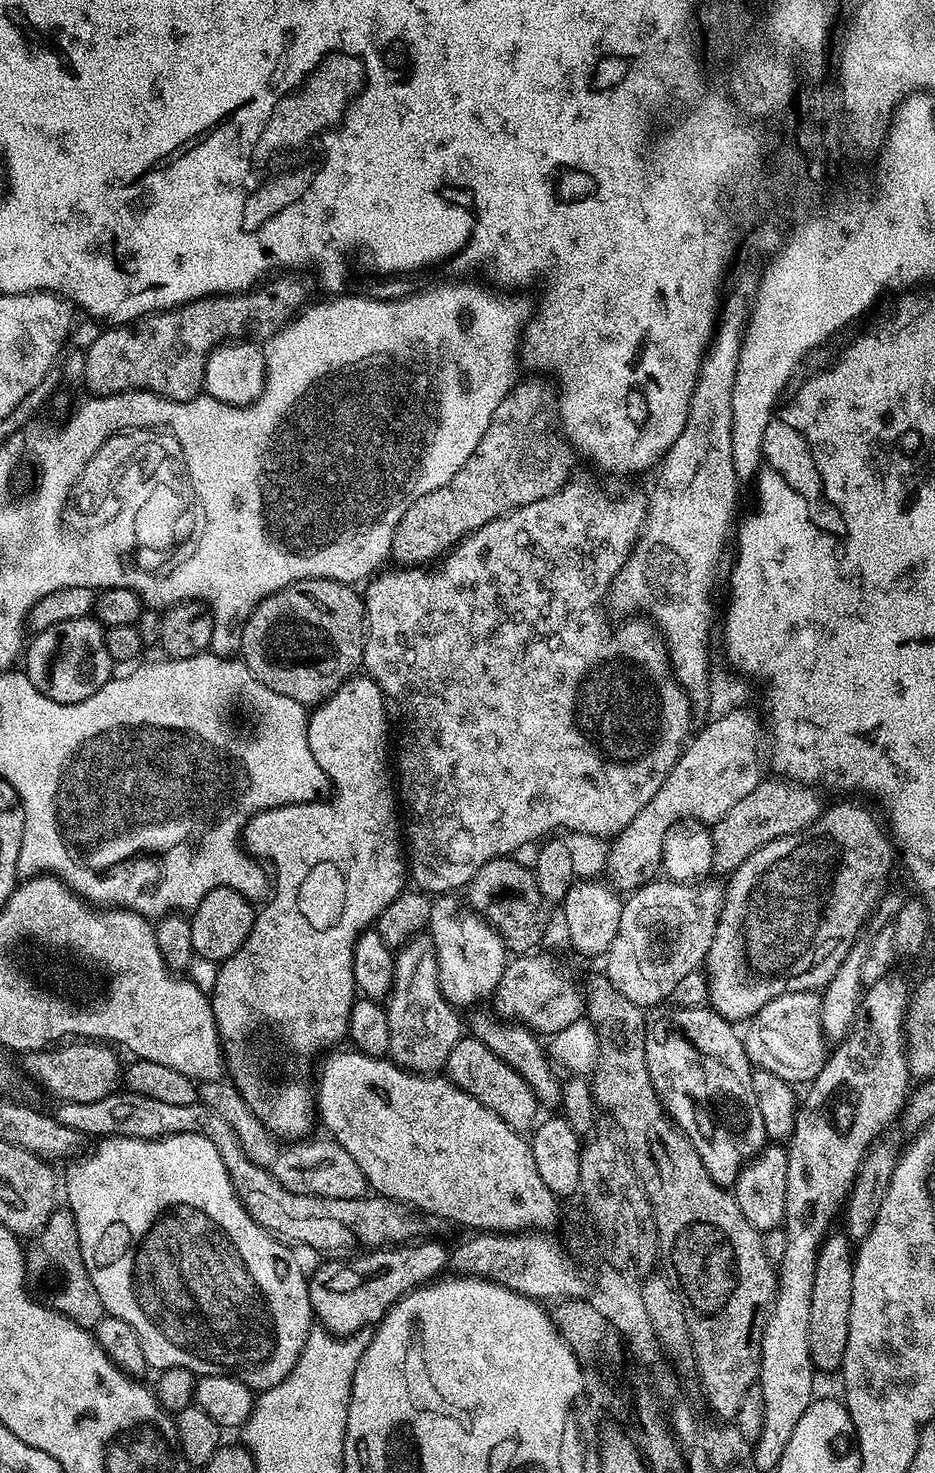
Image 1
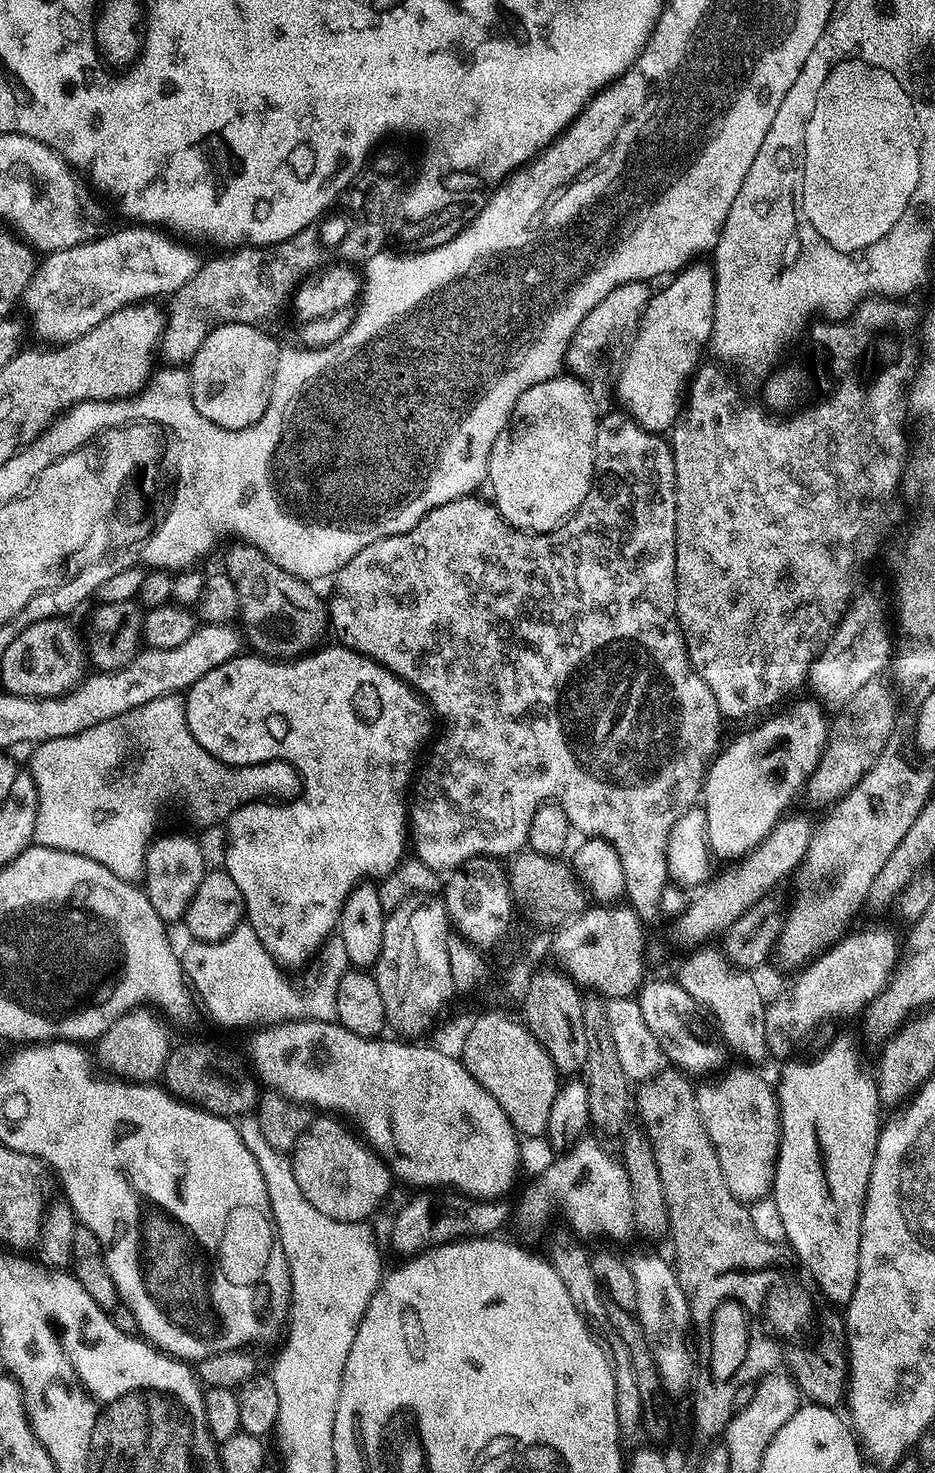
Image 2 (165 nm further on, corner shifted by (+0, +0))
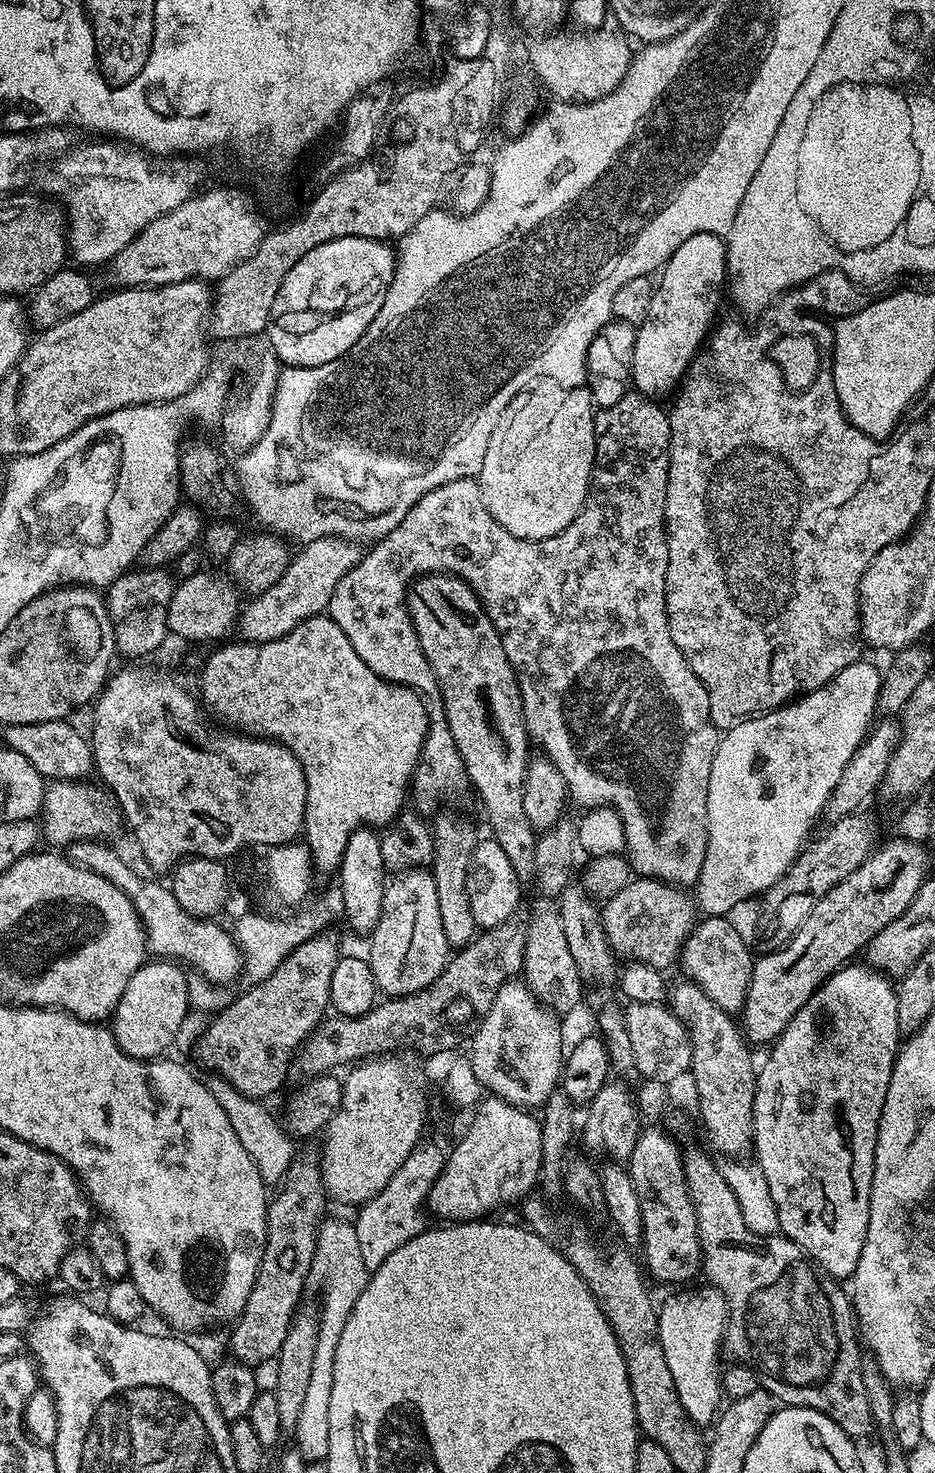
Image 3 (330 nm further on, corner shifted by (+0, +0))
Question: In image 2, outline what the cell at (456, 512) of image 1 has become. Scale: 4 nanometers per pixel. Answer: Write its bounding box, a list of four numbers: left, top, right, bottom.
[563,280,649,386]

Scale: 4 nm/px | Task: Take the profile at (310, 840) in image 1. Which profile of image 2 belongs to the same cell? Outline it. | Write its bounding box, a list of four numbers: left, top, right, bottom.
[183,647,434,970]

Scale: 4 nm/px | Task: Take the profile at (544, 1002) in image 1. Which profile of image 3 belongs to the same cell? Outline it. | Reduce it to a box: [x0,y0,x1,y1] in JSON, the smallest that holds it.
[602,878,698,970]

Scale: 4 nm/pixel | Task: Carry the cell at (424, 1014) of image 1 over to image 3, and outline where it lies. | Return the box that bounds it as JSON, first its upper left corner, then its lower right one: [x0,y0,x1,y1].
[366,870,450,998]

